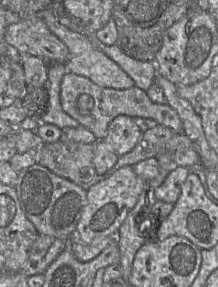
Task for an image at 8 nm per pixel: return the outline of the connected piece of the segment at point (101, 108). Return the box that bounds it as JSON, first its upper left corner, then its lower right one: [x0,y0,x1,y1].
[60,73,185,140]

